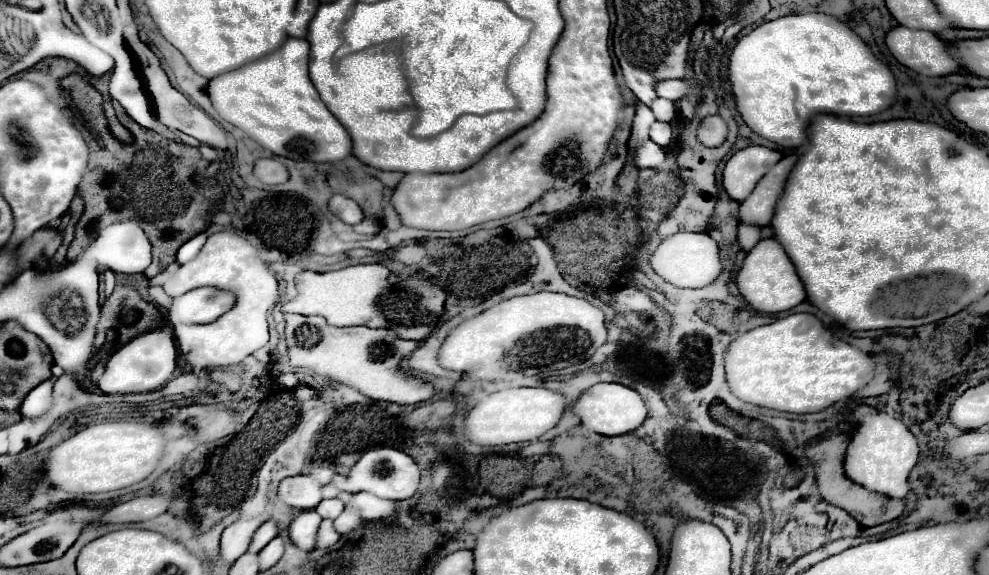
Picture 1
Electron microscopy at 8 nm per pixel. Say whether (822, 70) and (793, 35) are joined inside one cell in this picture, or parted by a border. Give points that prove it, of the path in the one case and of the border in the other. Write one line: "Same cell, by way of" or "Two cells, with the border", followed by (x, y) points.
Same cell, by way of (804, 57)

